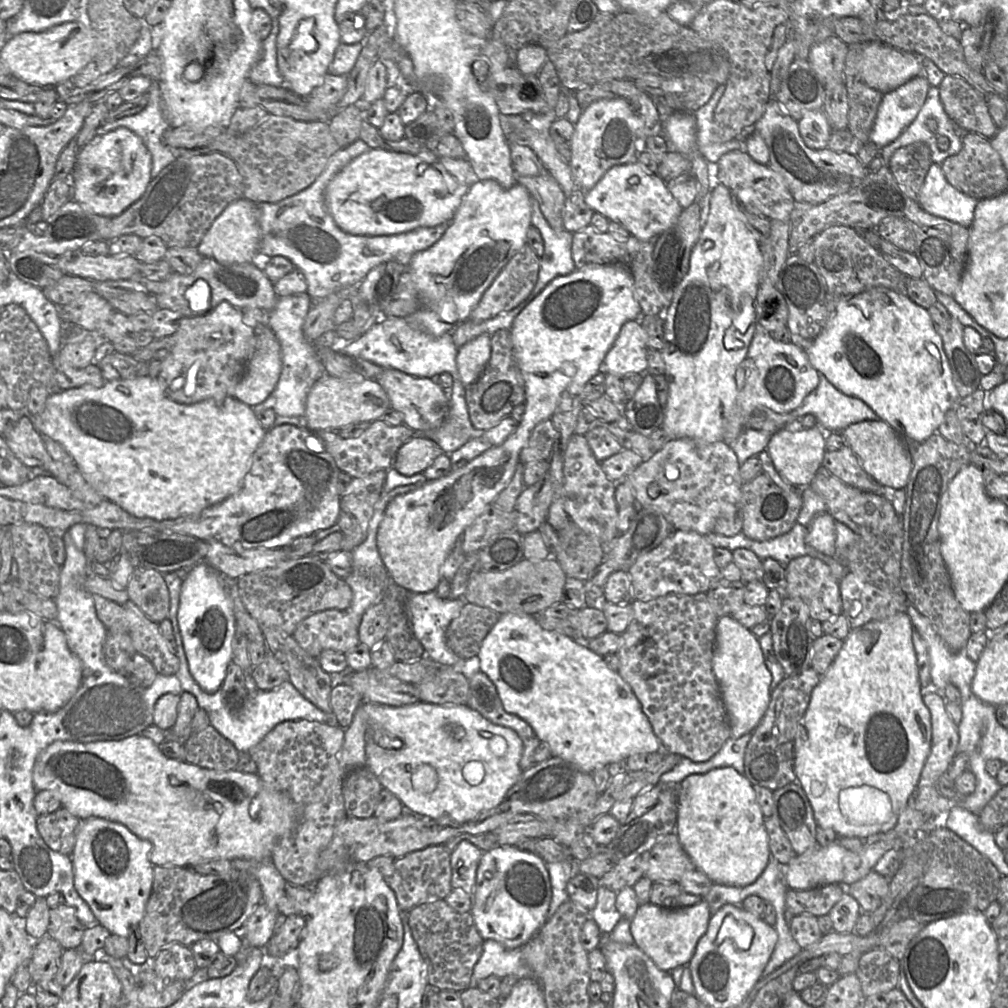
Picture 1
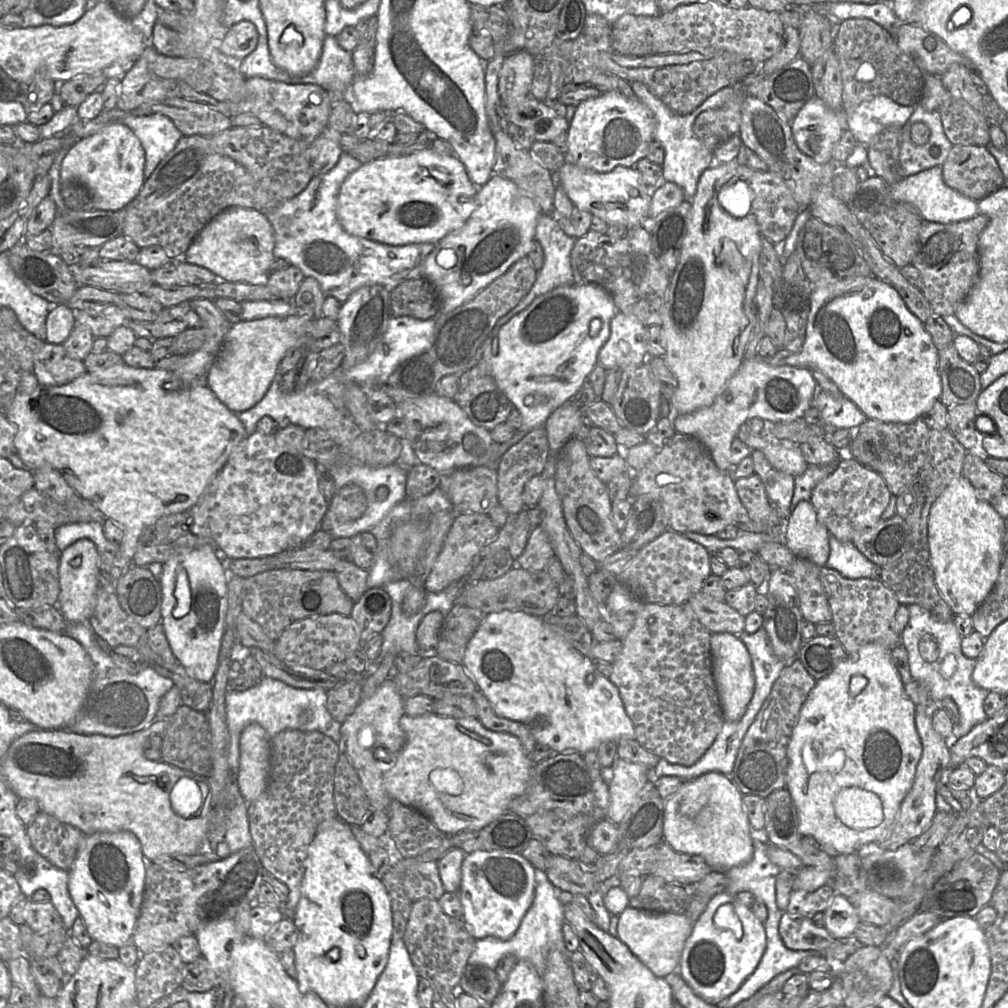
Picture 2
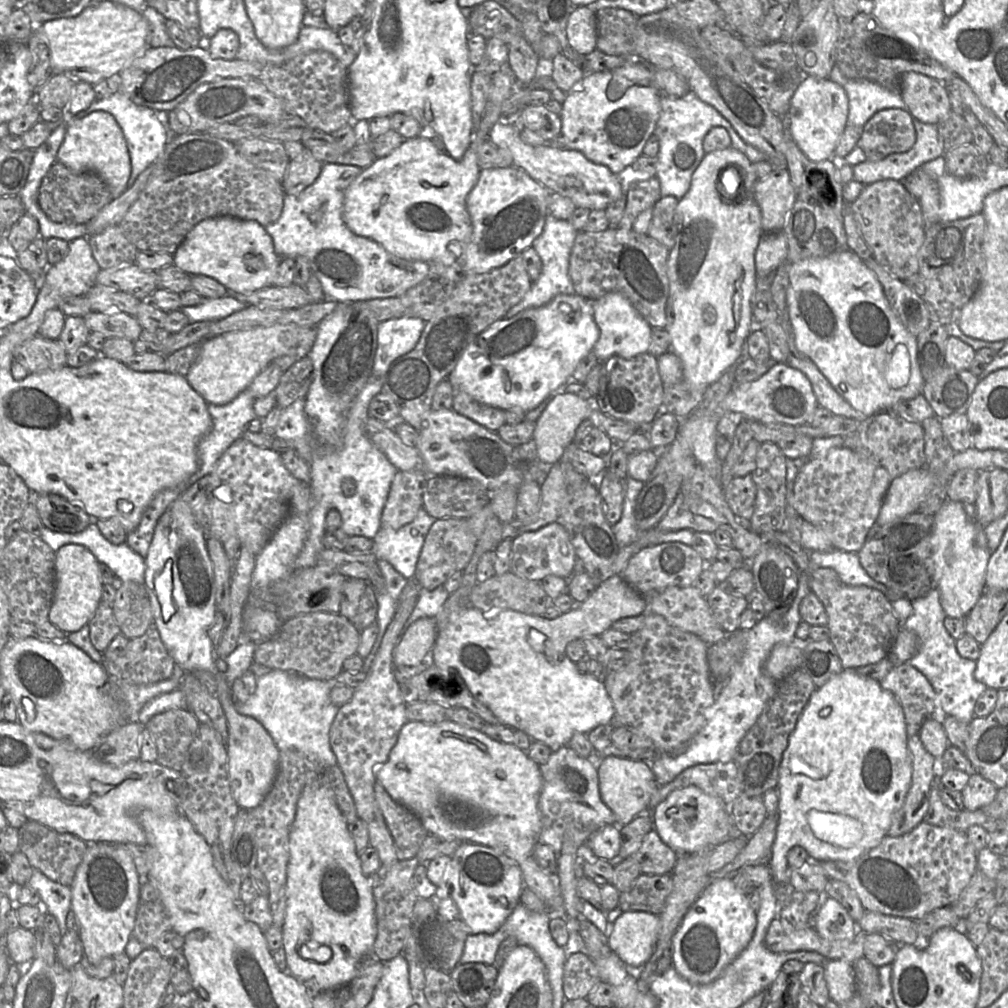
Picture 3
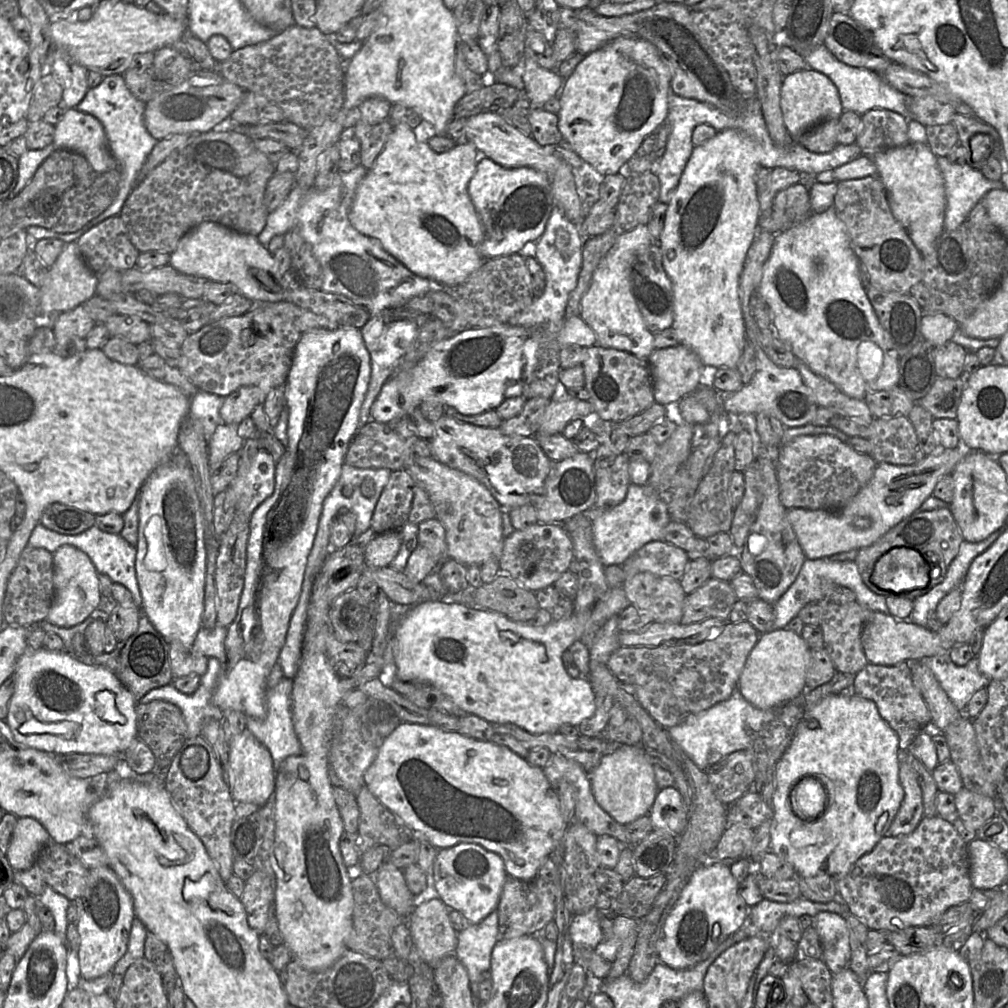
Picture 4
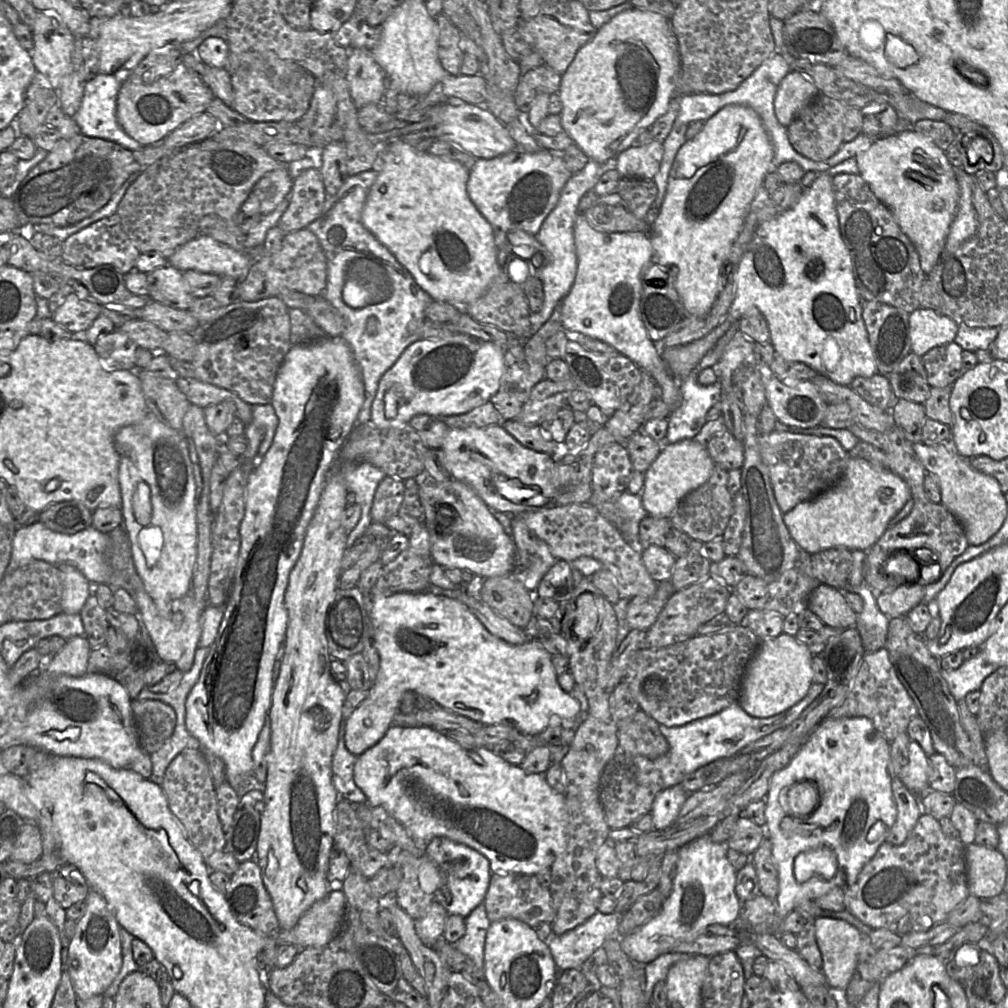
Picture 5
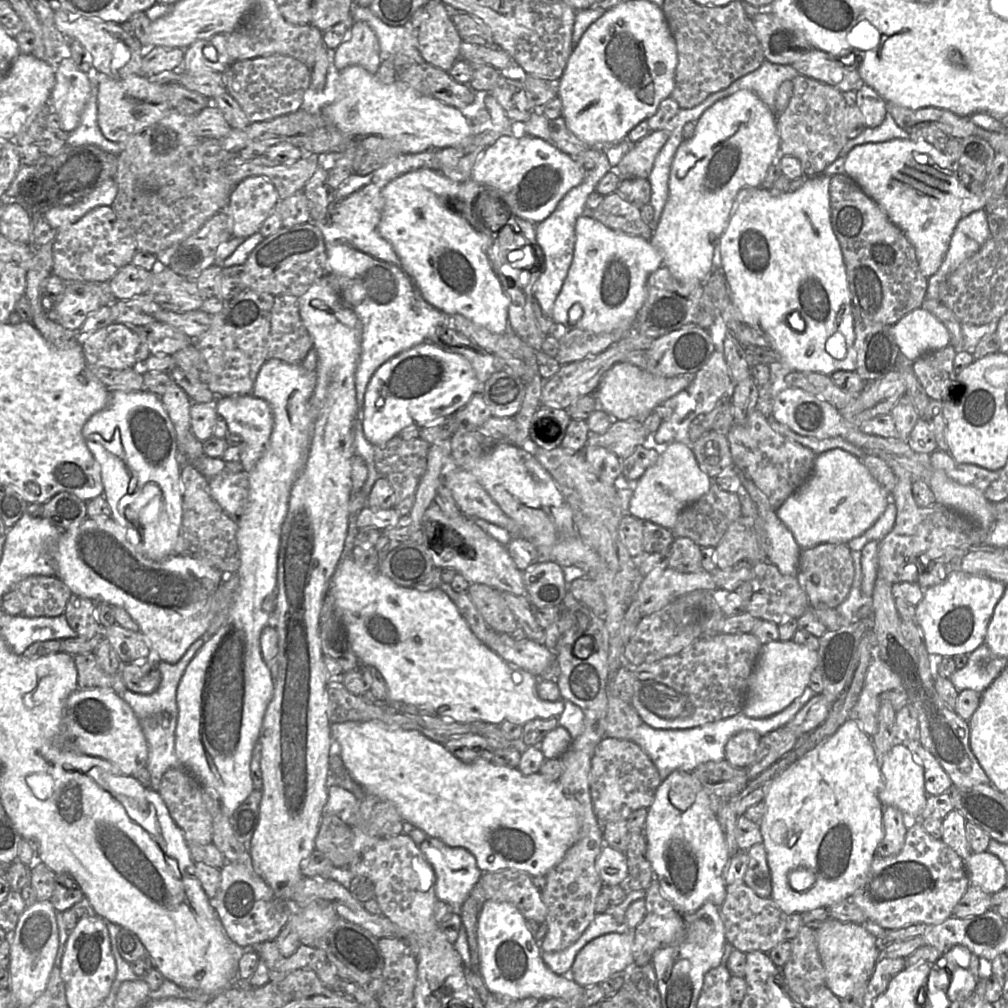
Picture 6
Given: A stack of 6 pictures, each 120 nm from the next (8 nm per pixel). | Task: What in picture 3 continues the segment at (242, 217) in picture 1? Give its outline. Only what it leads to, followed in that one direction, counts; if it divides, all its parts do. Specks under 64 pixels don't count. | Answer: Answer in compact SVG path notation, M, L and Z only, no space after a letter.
M217 216L198 223L173 254L173 265L189 275L205 275L223 284L230 293L243 294L273 284L278 255L271 236L255 220Z

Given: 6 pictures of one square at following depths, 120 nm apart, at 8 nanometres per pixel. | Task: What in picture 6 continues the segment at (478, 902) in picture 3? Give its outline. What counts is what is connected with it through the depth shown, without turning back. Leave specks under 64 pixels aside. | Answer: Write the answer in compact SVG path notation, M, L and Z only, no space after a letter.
M427 837L419 845L419 849L433 869L437 900L451 905L454 909L458 909L483 874L477 866L475 856L465 848L447 846L434 837Z

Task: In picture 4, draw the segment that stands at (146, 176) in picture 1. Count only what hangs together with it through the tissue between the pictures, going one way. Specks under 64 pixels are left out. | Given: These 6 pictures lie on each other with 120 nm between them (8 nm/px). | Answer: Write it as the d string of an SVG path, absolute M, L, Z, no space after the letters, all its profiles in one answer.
M76 108L67 109L64 117L55 125L54 144L55 149L67 149L82 154L97 172L107 172L118 166L109 149L102 123L93 115Z

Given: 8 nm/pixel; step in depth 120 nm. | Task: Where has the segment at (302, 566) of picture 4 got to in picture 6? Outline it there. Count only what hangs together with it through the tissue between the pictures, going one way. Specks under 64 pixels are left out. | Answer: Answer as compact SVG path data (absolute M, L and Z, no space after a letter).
M276 358L267 360L258 372L254 383L252 395L265 400L269 404L273 414L274 426L264 455L260 458L255 467L247 474L248 502L244 513L237 520L237 542L240 551L240 567L237 571L237 574L240 579L239 592L229 609L227 620L215 633L215 635L212 636L212 638L204 642L200 650L196 653L196 655L187 665L177 688L176 700L178 707L178 720L175 732L176 756L180 761L181 767L190 772L202 784L204 788L212 788L215 791L220 802L222 813L229 818L254 790L250 772L252 752L257 740L259 740L260 738L260 731L264 720L264 716L275 690L275 681L271 677L270 667L265 663L262 657L260 636L263 629L269 626L272 612L274 610L274 603L277 591L277 562L280 536L282 524L288 512L290 490L294 481L303 470L309 454L313 433L313 409L312 405L310 405L310 399L315 390L316 380L317 378L315 371L305 369L302 366L302 364L288 364Z

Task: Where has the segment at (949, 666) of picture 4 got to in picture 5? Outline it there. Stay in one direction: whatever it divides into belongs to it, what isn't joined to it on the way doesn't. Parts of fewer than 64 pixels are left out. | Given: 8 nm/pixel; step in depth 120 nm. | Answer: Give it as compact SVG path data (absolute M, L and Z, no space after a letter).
M983 649L973 658L964 661L955 670L940 669L949 691L956 701L963 700L965 696L975 690L980 690L986 677L998 667L985 660Z

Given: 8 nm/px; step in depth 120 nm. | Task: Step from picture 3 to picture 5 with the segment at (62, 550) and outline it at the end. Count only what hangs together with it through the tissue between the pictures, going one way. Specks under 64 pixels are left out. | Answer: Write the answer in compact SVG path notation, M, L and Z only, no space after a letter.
M58 566L63 575L62 612L79 614L87 598L94 593L93 584L74 566Z

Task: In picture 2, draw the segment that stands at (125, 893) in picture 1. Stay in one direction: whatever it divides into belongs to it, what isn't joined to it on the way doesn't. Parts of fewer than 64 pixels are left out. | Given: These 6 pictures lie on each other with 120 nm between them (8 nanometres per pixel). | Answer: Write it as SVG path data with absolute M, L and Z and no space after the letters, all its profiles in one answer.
M129 831L84 836L70 870L68 890L93 941L117 948L131 941L140 915L147 865L139 839Z

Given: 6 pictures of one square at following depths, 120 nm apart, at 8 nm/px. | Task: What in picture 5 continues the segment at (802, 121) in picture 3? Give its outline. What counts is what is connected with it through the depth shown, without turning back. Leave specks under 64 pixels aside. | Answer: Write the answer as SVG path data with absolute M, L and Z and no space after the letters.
M789 72L779 83L774 99L778 121L787 127L796 114L819 93L818 88L801 72Z

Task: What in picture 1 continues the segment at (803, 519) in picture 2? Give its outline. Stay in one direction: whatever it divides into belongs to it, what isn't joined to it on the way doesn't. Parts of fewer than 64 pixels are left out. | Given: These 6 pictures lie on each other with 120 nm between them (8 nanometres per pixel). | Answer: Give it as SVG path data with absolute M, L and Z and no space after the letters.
M828 513L818 514L807 527L805 542L818 552L835 556L835 520Z

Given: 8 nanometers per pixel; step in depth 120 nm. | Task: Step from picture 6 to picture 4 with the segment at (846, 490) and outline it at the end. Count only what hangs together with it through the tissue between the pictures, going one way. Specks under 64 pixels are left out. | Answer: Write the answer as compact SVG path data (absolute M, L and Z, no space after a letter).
M939 446L935 449L935 451L929 455L926 456L921 462L919 462L916 465L912 466L902 466L902 465L893 465L888 463L878 463L876 466L876 469L874 471L873 477L871 480L839 511L828 511L828 510L811 510L811 509L805 509L805 508L791 508L787 510L787 519L789 523L791 524L793 531L796 535L796 538L806 556L806 558L809 559L821 559L825 557L830 557L832 555L847 552L850 550L859 550L864 547L867 547L873 543L875 543L879 538L881 538L885 533L887 533L891 528L899 524L902 520L905 518L911 516L921 505L922 503L930 496L932 496L933 490L938 483L938 481L947 476L951 475L956 465L969 453L969 452L977 452L972 451L969 448L966 447L957 447L955 449L947 449L944 447Z

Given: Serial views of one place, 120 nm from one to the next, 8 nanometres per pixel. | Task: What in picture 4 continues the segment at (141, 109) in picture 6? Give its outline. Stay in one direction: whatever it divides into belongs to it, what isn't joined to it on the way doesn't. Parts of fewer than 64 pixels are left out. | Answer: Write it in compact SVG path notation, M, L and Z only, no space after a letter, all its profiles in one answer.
M195 71L181 84L166 90L146 103L144 121L158 141L175 134L201 134L221 130L239 105L244 90L225 80L216 71Z

